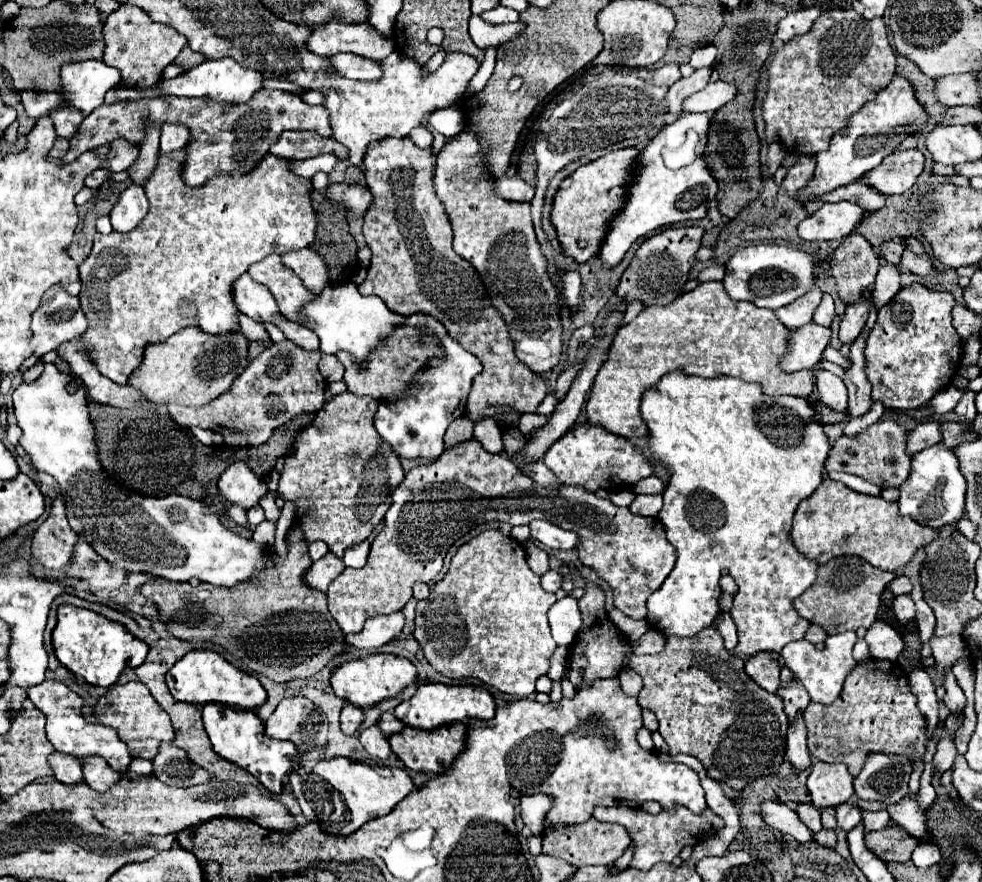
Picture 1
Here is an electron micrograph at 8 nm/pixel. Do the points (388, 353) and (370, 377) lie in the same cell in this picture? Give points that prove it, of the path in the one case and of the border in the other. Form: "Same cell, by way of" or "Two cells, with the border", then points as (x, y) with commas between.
Same cell, by way of (380, 369)

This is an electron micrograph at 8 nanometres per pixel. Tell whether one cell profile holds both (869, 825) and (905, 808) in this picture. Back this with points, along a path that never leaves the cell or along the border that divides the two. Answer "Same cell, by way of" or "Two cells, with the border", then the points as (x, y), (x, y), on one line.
Two cells, with the border (859, 808), (864, 808), (872, 811), (886, 810), (891, 820)

